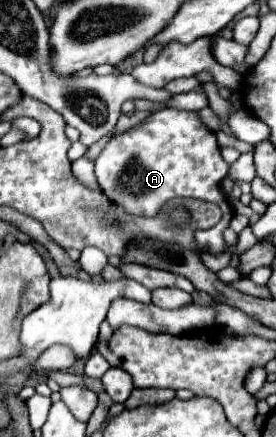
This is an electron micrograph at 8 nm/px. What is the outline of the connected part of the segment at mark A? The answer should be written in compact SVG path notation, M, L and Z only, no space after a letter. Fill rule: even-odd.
M177 109L157 111L143 123L113 135L95 159L95 177L103 193L133 215L155 217L165 201L175 197L195 197L217 203L223 211L223 219L219 223L221 233L217 227L211 227L207 231L197 231L195 235L199 247L209 253L223 253L227 247L223 241L223 229L229 227L233 209L227 197L221 197L219 187L227 173L229 165L221 157L215 133L199 121L199 113ZM197 145L219 155L197 155Z

